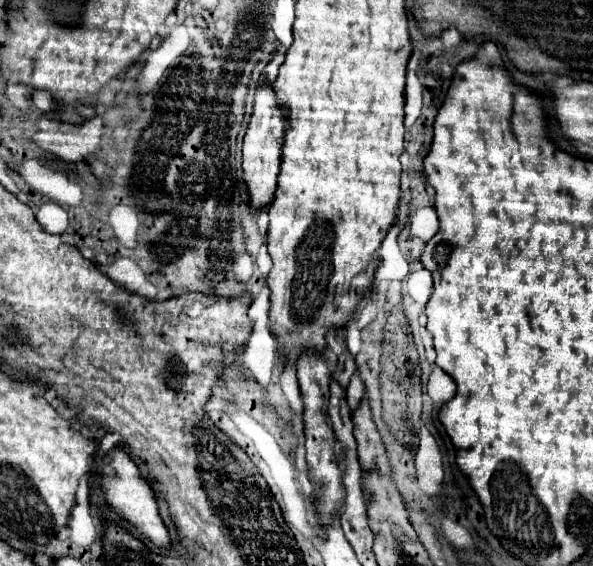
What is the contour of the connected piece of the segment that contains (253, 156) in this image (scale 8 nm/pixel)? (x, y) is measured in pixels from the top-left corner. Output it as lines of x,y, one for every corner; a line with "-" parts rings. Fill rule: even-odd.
268,84
258,86
254,112
252,112
252,118
244,136
244,146
242,146
242,172
244,172
242,178
246,182
252,210
262,210
274,200
274,192
278,188
278,172
280,172
280,156
282,156
286,124
288,122
286,122
284,110
278,108
272,86

